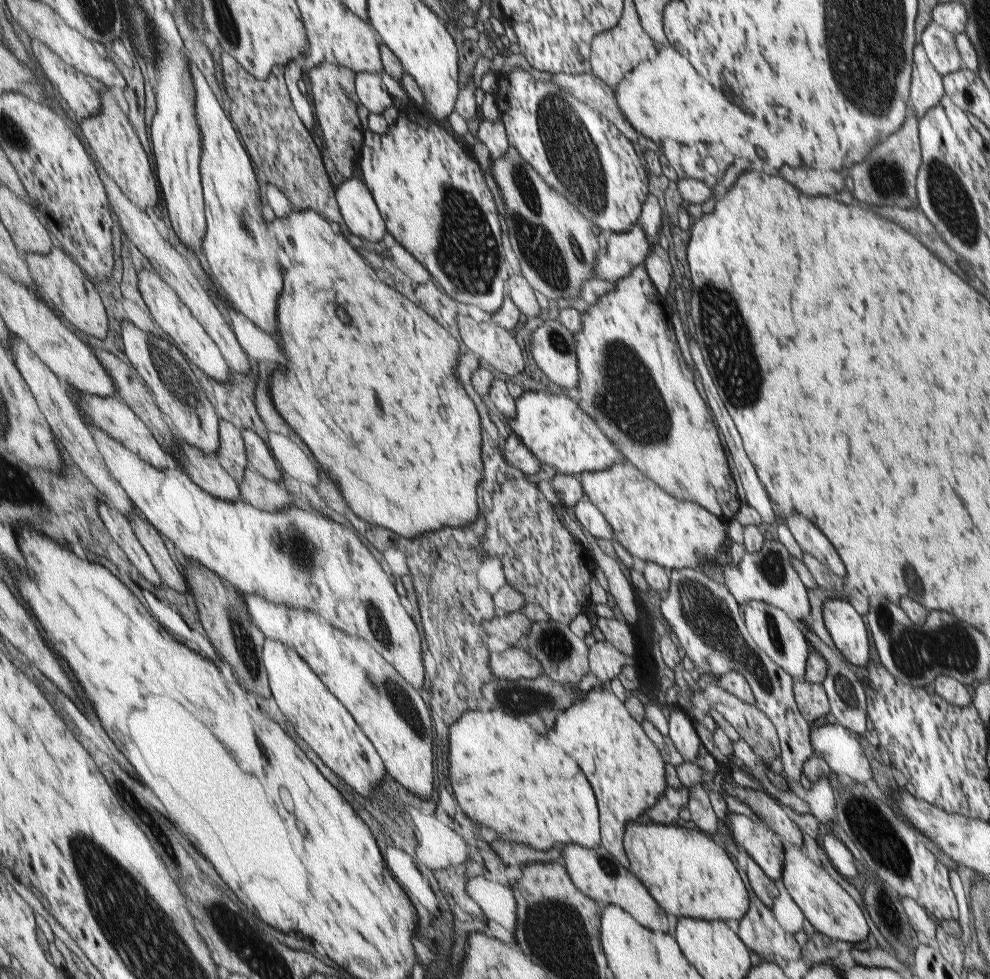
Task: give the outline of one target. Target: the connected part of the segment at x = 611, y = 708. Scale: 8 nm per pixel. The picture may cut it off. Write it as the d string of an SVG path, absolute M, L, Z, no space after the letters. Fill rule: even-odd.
M593 688L583 698L575 700L567 712L555 716L553 730L547 734L553 740L553 748L567 754L573 764L583 764L583 776L593 788L599 820L600 847L605 848L623 868L629 869L623 850L623 826L637 818L657 802L657 796L665 791L663 762L647 738L643 728L627 714L623 702L615 698L610 688Z

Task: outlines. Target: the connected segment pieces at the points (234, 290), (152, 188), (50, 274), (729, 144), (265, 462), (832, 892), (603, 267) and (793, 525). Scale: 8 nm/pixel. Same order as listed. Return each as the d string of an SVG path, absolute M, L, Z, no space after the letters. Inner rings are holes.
M189 62L195 82L196 108L203 132L201 176L206 202L208 233L203 256L228 294L225 302L239 309L259 328L277 335L277 304L283 292L283 270L277 260L278 237L261 215L259 182L239 134L195 62Z
M117 100L104 101L103 110L99 114L85 118L79 122L79 128L87 142L91 144L99 164L109 172L109 176L119 184L123 194L132 202L137 204L141 210L155 208L159 204L159 184L157 176L153 172L149 154L145 152L135 126L131 124L127 112L117 104Z
M56 243L48 255L37 253L23 255L43 297L55 308L57 314L65 318L70 326L81 330L85 335L89 334L101 340L109 336L109 316L101 300L101 294L97 292L95 284L89 278L85 286L85 276L88 274L81 270L79 263L69 253Z
M671 45L657 48L653 60L639 63L613 91L616 104L629 126L657 146L665 138L687 146L719 142L735 158L751 160L754 165L757 158L765 158L761 152L755 154L755 148L739 148L739 136L743 136L739 132L739 120L743 118L739 108L733 106L719 90L709 86Z
M253 429L242 430L246 441L246 451L250 467L257 469L263 476L275 482L283 481L278 460L270 446Z
M783 841L783 852L786 852L786 858L783 859L782 885L815 932L852 945L865 940L868 924L865 924L863 912L847 896L847 892L837 882L833 882L827 872L811 864L802 854L801 846L793 846L789 841Z
M631 224L627 232L611 233L605 254L595 264L595 277L616 284L635 266L644 265L648 252L647 238L637 224Z
M792 513L784 521L785 526L789 529L791 536L793 536L802 553L807 552L819 564L831 570L835 576L841 579L845 577L846 580L843 563L839 560L837 552L831 548L827 538L823 536L821 531L817 532L811 522L807 522L805 517L797 513Z

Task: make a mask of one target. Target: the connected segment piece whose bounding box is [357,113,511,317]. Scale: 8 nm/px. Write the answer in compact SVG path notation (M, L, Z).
M400 113L387 134L375 134L367 129L359 143L357 163L377 207L385 220L388 232L403 244L435 278L448 296L456 302L474 305L492 317L501 310L507 295L511 270L501 240L501 218L483 170L469 150L449 134L449 130L427 116L408 119Z

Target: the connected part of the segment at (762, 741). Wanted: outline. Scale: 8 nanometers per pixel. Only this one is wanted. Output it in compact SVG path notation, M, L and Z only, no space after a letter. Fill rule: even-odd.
M714 682L708 683L704 690L701 692L692 692L689 695L689 699L693 704L692 709L695 710L699 716L703 714L707 715L709 710L715 710L719 712L723 719L727 721L735 732L739 735L741 740L747 743L747 746L755 753L755 756L765 764L769 766L772 757L777 757L780 754L780 746L778 744L778 736L776 730L773 728L769 719L757 708L755 704L747 704L747 702L741 702L739 698L735 698L733 694L721 690L719 686Z

